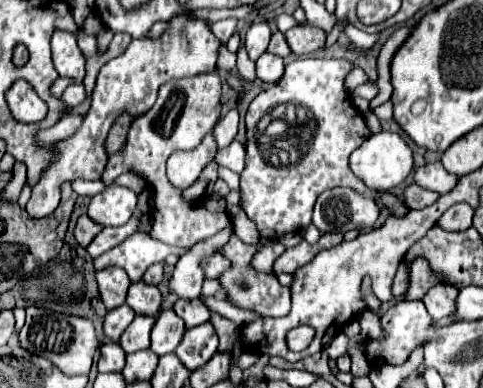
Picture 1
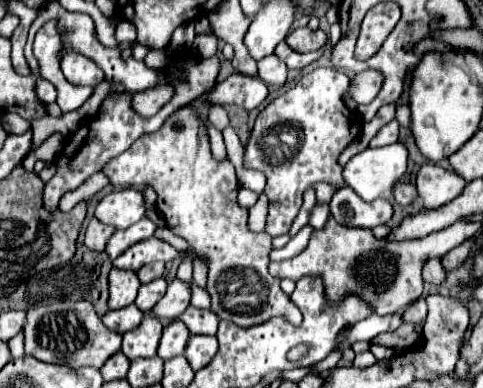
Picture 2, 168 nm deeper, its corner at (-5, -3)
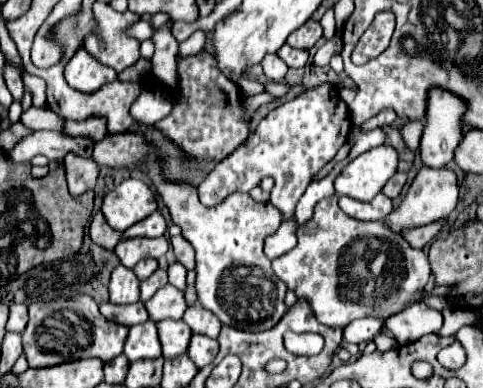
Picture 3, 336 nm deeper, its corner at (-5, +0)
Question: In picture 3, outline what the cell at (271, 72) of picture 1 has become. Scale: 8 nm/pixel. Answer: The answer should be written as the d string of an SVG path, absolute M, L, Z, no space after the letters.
M267 55L263 59L261 67L263 67L263 73L269 81L283 81L287 75L287 69L289 69L279 55Z

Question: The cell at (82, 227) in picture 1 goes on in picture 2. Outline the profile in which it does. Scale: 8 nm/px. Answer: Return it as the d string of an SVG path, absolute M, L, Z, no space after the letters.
M93 218L87 226L87 232L85 232L85 246L95 250L95 252L103 252L105 244L113 236L113 232L115 230L111 226L107 226L107 224L99 222L97 218Z

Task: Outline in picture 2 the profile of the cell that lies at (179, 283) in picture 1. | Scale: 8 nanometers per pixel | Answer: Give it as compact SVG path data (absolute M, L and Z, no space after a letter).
M173 280L165 292L165 296L155 304L153 312L157 318L163 320L177 320L183 310L189 306L189 298L191 298L191 290L187 282L181 280Z

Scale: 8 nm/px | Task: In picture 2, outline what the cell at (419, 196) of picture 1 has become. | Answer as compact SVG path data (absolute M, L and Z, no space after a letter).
M397 182L395 186L393 186L393 196L395 196L395 202L397 204L401 204L401 206L407 206L407 204L411 204L413 200L415 200L415 186L411 186L411 184L405 184L405 182Z

